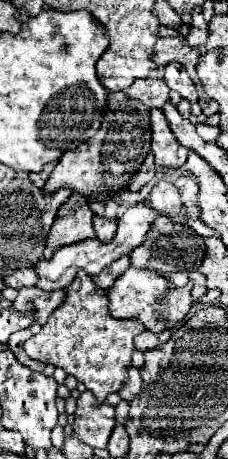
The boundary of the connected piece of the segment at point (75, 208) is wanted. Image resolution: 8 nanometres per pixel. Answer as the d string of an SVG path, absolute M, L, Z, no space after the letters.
M72 194L58 208L56 220L46 238L44 258L50 258L52 252L62 246L76 244L86 238L96 238L96 232L92 228L92 216L94 216L94 212L88 208L86 198L80 194Z

